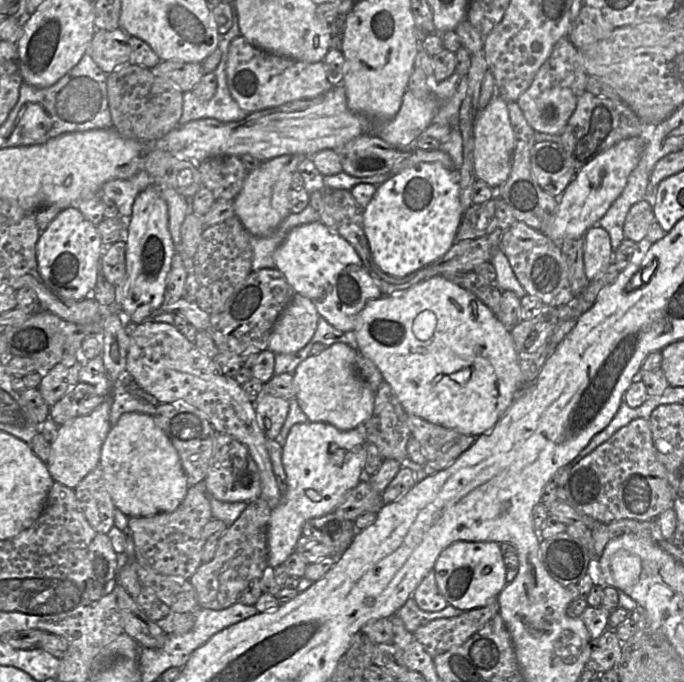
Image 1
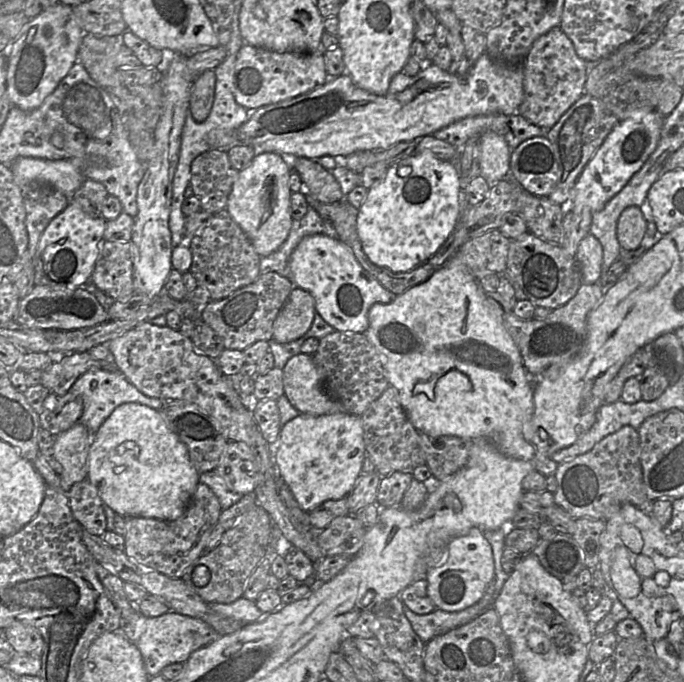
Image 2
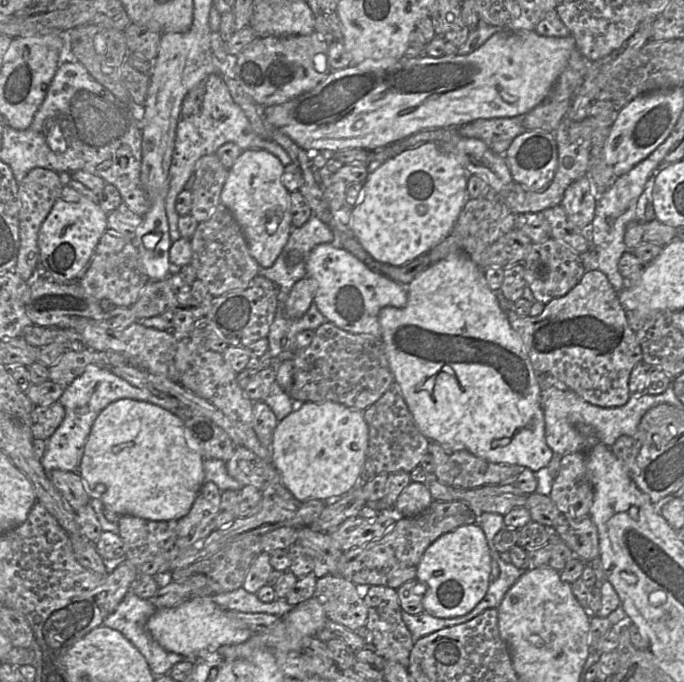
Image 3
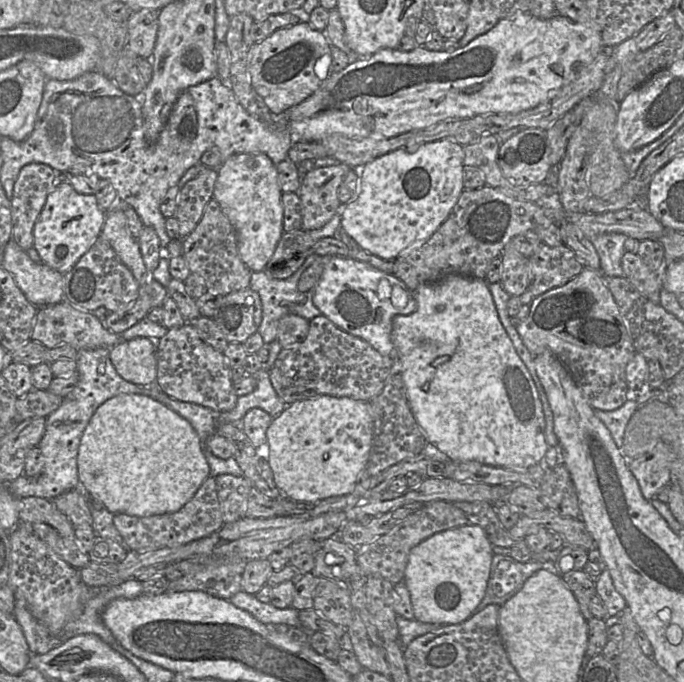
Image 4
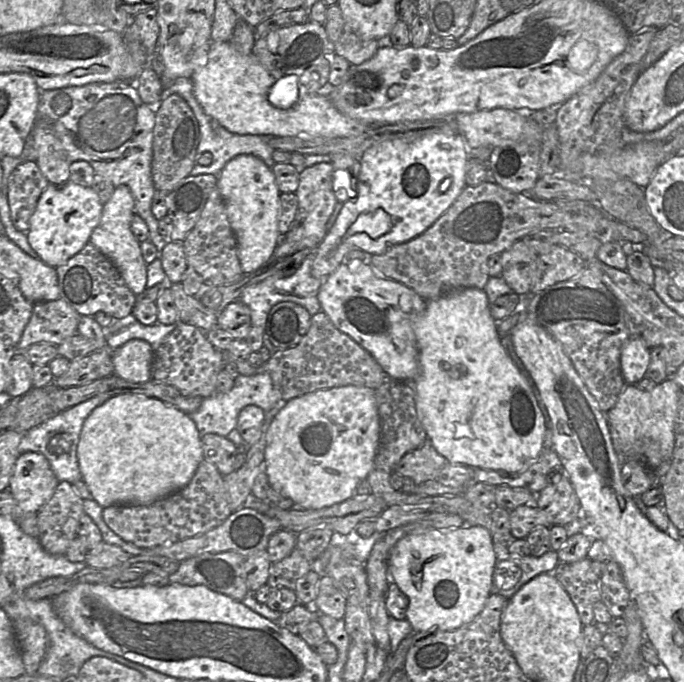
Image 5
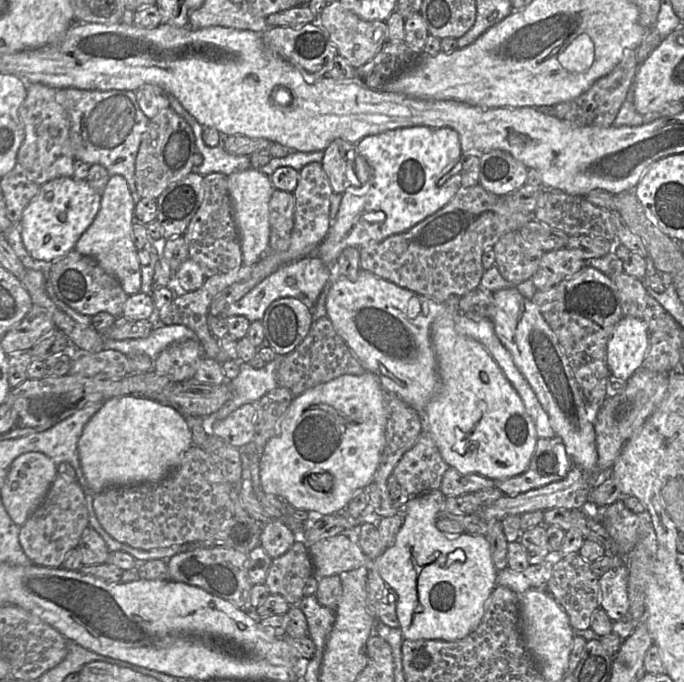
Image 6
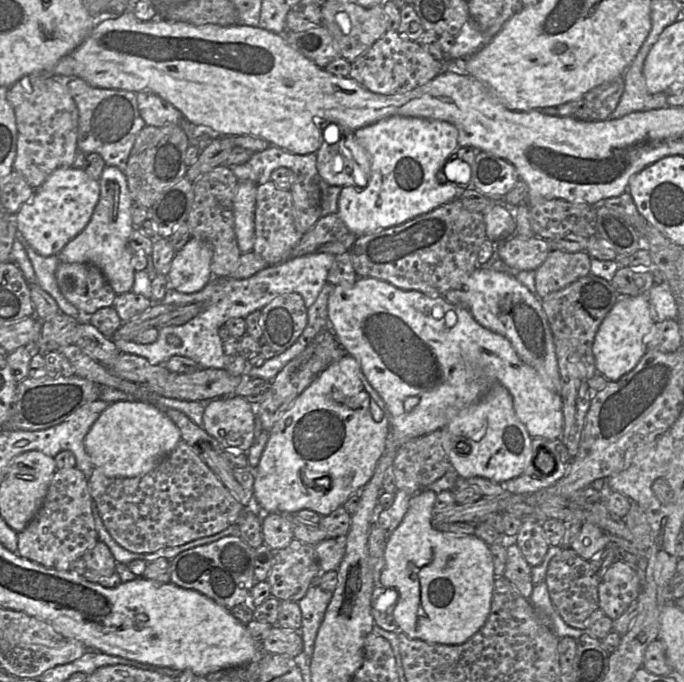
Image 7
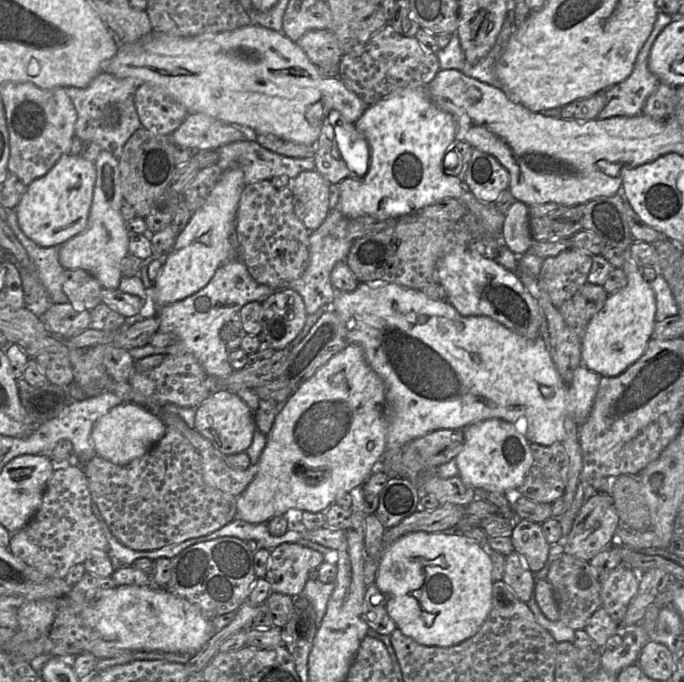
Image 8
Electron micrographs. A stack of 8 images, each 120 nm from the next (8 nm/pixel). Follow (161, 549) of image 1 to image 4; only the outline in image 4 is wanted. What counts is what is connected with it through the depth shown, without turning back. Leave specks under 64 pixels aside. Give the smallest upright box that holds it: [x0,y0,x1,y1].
[113,475,224,551]

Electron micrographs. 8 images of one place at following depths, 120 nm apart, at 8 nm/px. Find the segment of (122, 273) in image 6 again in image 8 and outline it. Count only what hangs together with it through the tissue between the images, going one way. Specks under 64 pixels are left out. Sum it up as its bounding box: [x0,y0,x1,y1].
[59,150,130,289]

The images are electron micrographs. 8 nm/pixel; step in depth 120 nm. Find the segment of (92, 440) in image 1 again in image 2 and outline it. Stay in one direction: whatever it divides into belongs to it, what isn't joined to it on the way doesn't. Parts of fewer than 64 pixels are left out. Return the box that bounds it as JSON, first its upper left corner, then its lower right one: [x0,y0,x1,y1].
[52,422,89,490]

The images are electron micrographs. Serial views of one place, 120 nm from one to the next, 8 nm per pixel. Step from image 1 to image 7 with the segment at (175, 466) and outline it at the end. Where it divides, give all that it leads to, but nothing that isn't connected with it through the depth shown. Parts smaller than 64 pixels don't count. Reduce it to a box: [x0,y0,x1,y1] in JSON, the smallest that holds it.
[84,401,181,478]

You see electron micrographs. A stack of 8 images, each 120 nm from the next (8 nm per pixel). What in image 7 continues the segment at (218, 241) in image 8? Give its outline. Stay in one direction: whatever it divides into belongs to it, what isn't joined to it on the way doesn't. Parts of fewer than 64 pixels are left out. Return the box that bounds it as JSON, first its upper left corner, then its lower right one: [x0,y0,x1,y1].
[167,237,213,294]

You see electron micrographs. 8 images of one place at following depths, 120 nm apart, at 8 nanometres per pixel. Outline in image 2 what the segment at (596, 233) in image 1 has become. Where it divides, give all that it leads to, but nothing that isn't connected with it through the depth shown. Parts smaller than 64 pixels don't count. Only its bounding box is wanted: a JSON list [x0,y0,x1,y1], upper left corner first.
[576,233,603,284]

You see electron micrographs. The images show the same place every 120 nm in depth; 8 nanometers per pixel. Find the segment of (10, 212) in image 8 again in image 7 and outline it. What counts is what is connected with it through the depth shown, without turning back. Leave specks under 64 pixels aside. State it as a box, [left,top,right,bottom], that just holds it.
[16,232,91,324]

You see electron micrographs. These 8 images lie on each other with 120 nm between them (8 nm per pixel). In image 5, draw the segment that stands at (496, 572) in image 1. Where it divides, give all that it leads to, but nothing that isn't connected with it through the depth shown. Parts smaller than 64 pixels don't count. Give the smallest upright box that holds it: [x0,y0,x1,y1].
[389,526,496,632]

